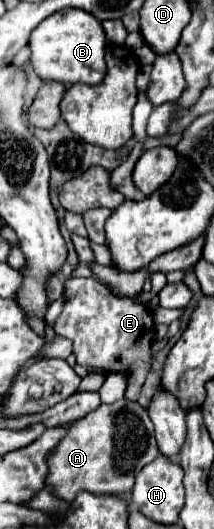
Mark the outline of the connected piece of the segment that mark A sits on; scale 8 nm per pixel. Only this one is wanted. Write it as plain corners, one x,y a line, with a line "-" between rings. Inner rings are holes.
119,399
75,421
67,435
47,455
49,473
45,485
63,501
73,501
81,491
97,495
123,495
133,489
135,475
159,455
155,429
139,403

